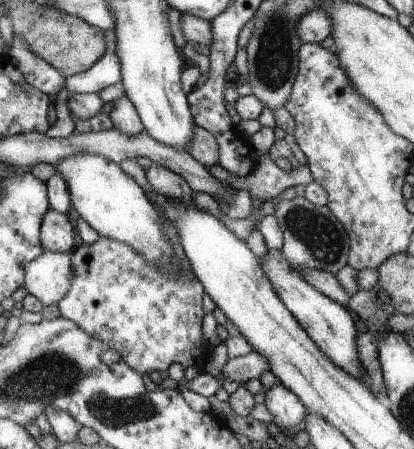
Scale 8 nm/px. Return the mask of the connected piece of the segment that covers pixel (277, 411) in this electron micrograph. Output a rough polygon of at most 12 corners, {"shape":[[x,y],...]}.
{"shape":[[282,382],[264,390],[262,403],[278,427],[290,430],[307,415]]}

